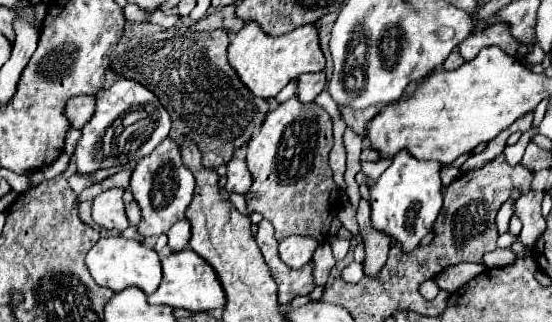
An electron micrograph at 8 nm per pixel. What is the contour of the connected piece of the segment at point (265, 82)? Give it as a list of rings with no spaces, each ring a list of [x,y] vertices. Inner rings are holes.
[[[246,21],[246,25],[234,35],[230,47],[228,47],[228,61],[236,69],[236,73],[242,77],[242,83],[256,93],[258,97],[276,97],[290,79],[302,75],[302,73],[312,73],[312,71],[322,71],[326,65],[326,57],[320,49],[320,35],[318,35],[318,25],[302,25],[286,35],[272,37],[262,31],[262,27],[256,21]]]

